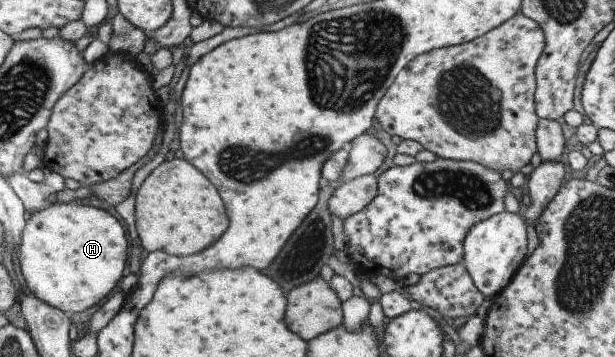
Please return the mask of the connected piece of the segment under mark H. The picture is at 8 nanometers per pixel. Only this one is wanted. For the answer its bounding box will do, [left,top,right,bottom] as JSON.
[18,202,128,315]

